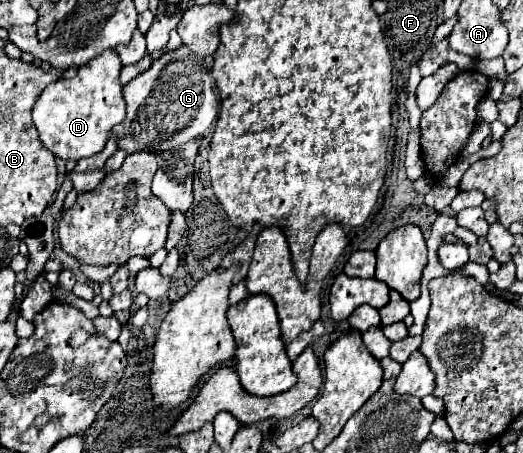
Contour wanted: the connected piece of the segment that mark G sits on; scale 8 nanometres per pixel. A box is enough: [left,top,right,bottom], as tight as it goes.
[111,46,219,154]

